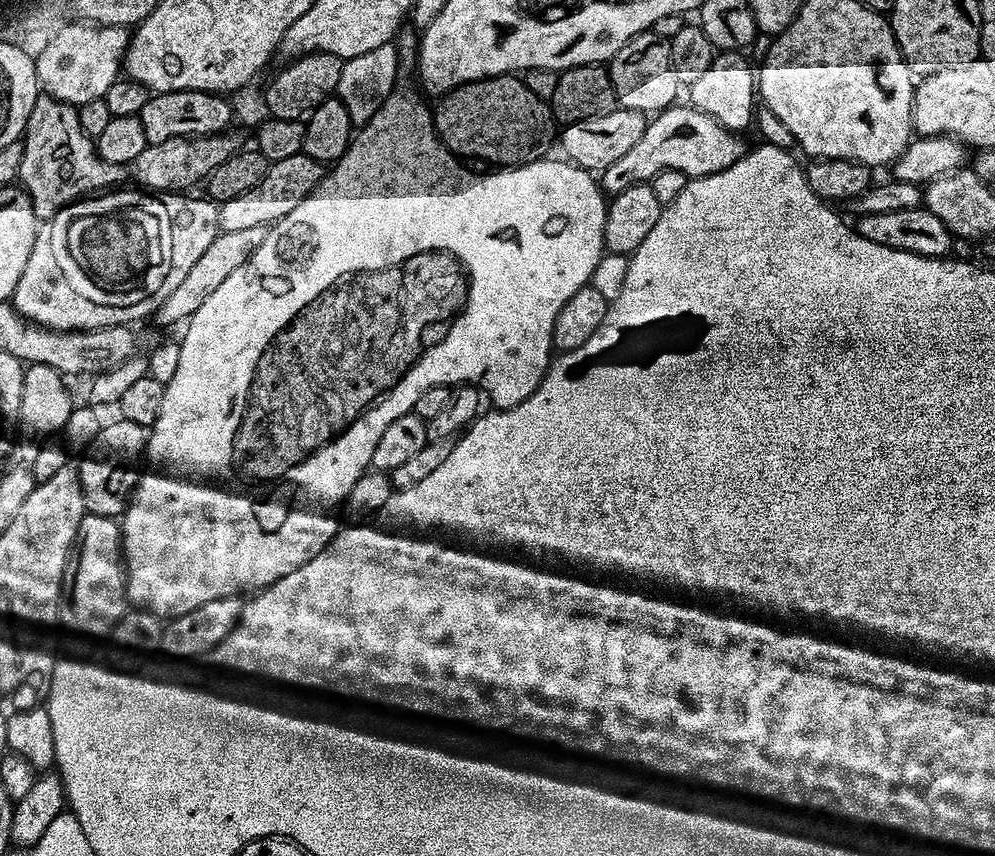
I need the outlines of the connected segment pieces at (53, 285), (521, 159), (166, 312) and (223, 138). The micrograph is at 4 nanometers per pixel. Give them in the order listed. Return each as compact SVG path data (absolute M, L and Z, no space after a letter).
M47 225L37 227L35 244L30 250L30 262L26 262L26 270L22 270L22 278L18 278L18 286L10 301L13 308L33 324L41 328L52 328L55 332L85 332L91 328L109 328L115 324L131 325L139 316L149 315L153 311L148 300L136 300L136 284L131 284L132 248L128 248L127 293L124 300L132 300L132 304L104 304L104 300L92 300L92 296L84 296L72 280L68 280L68 272L60 268L60 256L56 256L56 244L48 239Z
M492 76L489 80L475 80L459 84L446 96L439 97L434 108L434 123L440 141L457 157L477 156L486 159L492 166L515 166L529 164L549 155L548 147L554 144L552 126L554 119L551 107L544 104L523 84L523 79L511 76Z
M254 226L235 232L221 231L214 242L210 244L209 249L202 254L201 258L198 258L189 274L186 274L185 281L155 309L153 315L155 322L160 326L185 323L202 306L202 302L215 290L218 290L218 287L222 286L234 270L238 270L238 267L242 266L242 262L249 260L250 254L265 241L266 232L267 228L262 226Z
M217 134L214 136L179 136L178 138L168 138L166 142L158 142L157 144L148 144L146 150L142 150L142 154L138 154L138 158L130 165L130 176L134 181L137 180L139 187L144 190L151 190L156 194L164 194L160 192L180 192L183 188L192 188L196 183L207 181L212 171L216 167L222 166L227 159L239 152L242 143L236 136L228 136L229 134Z

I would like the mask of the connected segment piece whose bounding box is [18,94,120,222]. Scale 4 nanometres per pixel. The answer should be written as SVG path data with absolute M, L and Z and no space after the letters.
M47 94L41 95L32 107L22 141L24 149L18 184L26 195L32 197L37 221L51 221L60 212L61 206L74 204L89 194L120 184L116 178L120 176L120 167L108 168L110 162L97 154L93 137L87 136L82 130L78 111L71 104L54 100Z

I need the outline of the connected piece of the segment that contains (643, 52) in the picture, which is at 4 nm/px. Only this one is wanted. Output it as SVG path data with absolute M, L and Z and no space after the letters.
M649 30L630 38L630 42L626 42L620 47L618 54L612 56L606 69L616 91L619 107L655 114L677 103L678 81L670 62L668 41L668 38L659 37L653 30Z

